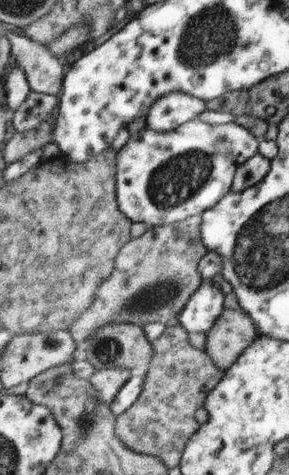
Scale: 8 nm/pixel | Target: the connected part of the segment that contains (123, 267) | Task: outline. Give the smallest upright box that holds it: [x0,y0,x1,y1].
[69,215,209,348]

